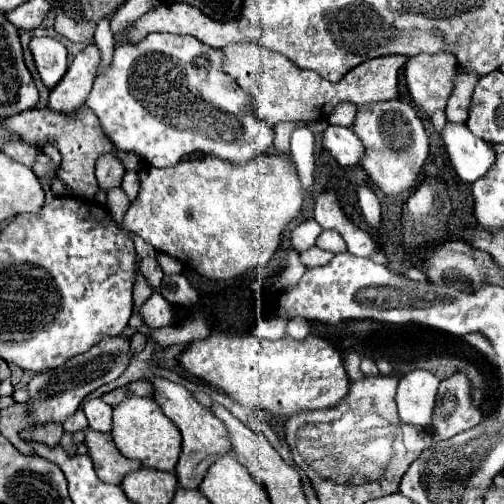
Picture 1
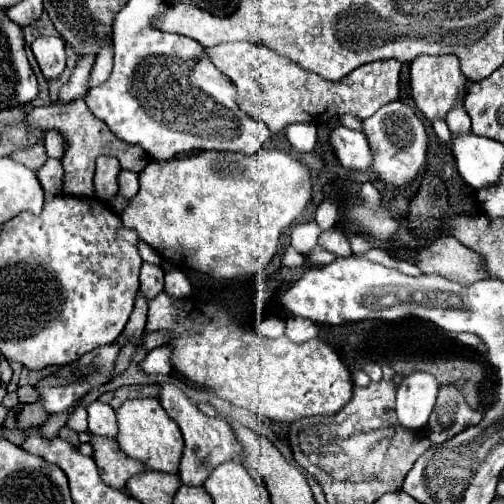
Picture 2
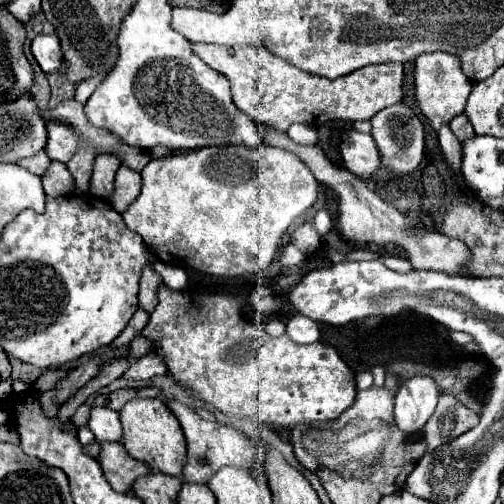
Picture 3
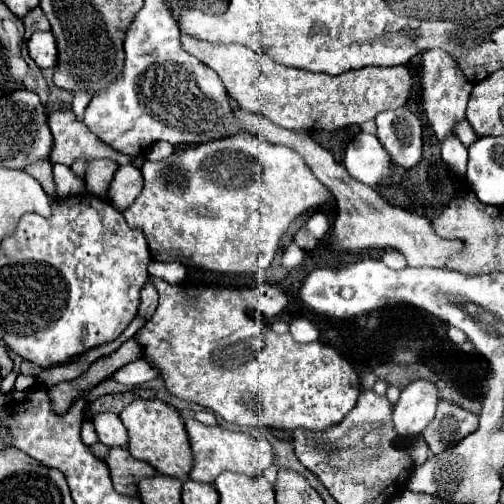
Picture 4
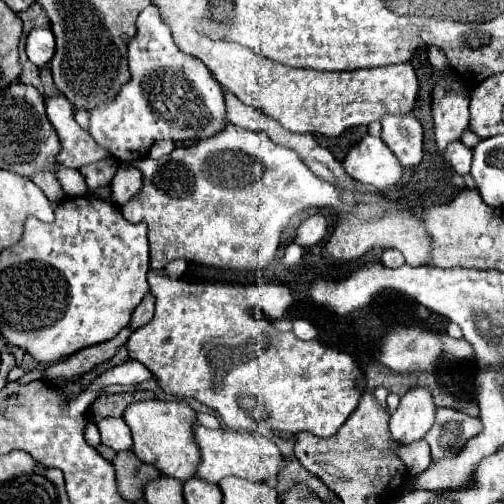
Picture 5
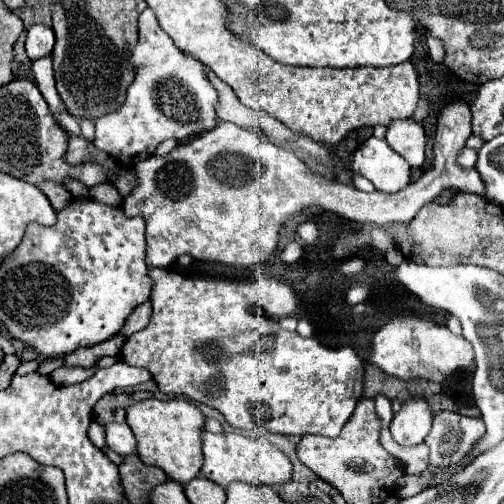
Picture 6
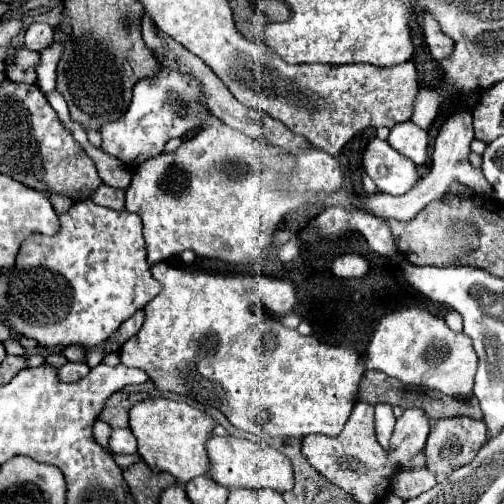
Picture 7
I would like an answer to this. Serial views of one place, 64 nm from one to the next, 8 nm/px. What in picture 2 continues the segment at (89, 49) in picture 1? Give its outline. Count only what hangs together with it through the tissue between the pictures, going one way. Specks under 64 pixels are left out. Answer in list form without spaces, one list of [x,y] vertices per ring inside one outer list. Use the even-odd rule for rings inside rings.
[[[82,56],[72,74],[70,74],[70,80],[58,90],[58,104],[70,104],[78,98],[84,98],[84,94],[88,92],[88,80],[90,80],[90,72],[94,68],[94,56]]]

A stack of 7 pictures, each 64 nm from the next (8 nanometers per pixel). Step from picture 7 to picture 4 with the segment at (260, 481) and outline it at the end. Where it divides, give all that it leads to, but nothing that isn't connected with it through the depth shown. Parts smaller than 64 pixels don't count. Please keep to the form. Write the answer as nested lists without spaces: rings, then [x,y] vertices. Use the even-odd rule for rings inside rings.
[[[184,416],[184,426],[194,456],[194,466],[188,474],[190,480],[214,482],[214,478],[224,470],[240,472],[246,476],[260,476],[268,466],[274,464],[274,450],[266,438],[252,438],[250,434],[234,432],[224,426],[208,426],[198,422],[194,416]]]

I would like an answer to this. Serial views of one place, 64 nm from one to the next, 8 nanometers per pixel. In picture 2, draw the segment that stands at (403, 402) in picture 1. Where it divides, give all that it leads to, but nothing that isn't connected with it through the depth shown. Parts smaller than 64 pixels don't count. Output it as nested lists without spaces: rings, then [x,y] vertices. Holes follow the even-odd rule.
[[[428,372],[406,376],[396,392],[398,422],[408,430],[426,428],[438,394],[438,380]]]

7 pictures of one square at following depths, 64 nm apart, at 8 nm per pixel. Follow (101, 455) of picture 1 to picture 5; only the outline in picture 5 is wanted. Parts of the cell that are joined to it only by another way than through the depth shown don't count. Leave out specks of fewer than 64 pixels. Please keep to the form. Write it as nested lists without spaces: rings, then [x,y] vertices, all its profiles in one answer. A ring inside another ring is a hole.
[[[130,450],[116,452],[112,466],[116,470],[118,492],[122,498],[126,498],[130,502],[140,502],[144,484],[160,478],[160,472],[154,466],[140,462]]]

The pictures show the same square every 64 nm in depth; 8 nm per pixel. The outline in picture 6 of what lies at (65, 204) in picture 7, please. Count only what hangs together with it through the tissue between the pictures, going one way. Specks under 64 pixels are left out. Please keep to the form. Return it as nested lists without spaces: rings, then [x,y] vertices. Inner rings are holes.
[[[44,180],[40,186],[38,186],[50,200],[50,204],[56,208],[56,210],[62,210],[64,204],[68,204],[72,200],[70,192],[62,186],[62,184],[56,184],[52,180]]]

